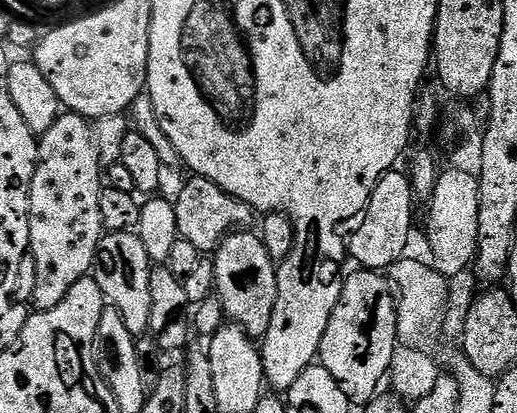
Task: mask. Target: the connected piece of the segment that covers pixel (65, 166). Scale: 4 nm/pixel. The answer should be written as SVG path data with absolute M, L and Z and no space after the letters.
M71 112L61 113L60 119L54 124L54 128L50 128L50 132L46 132L40 139L40 163L36 166L34 172L34 180L30 188L30 212L28 219L30 220L30 266L36 269L36 283L32 286L32 302L31 305L37 311L49 310L58 304L62 304L62 300L66 296L66 292L70 292L70 288L74 288L74 284L78 284L78 280L89 277L93 273L96 264L96 253L98 252L98 244L100 239L104 237L106 231L102 224L102 208L98 208L98 200L102 189L102 167L100 165L100 149L96 146L96 139L92 136L92 128L89 119L82 117L81 114L73 114Z

